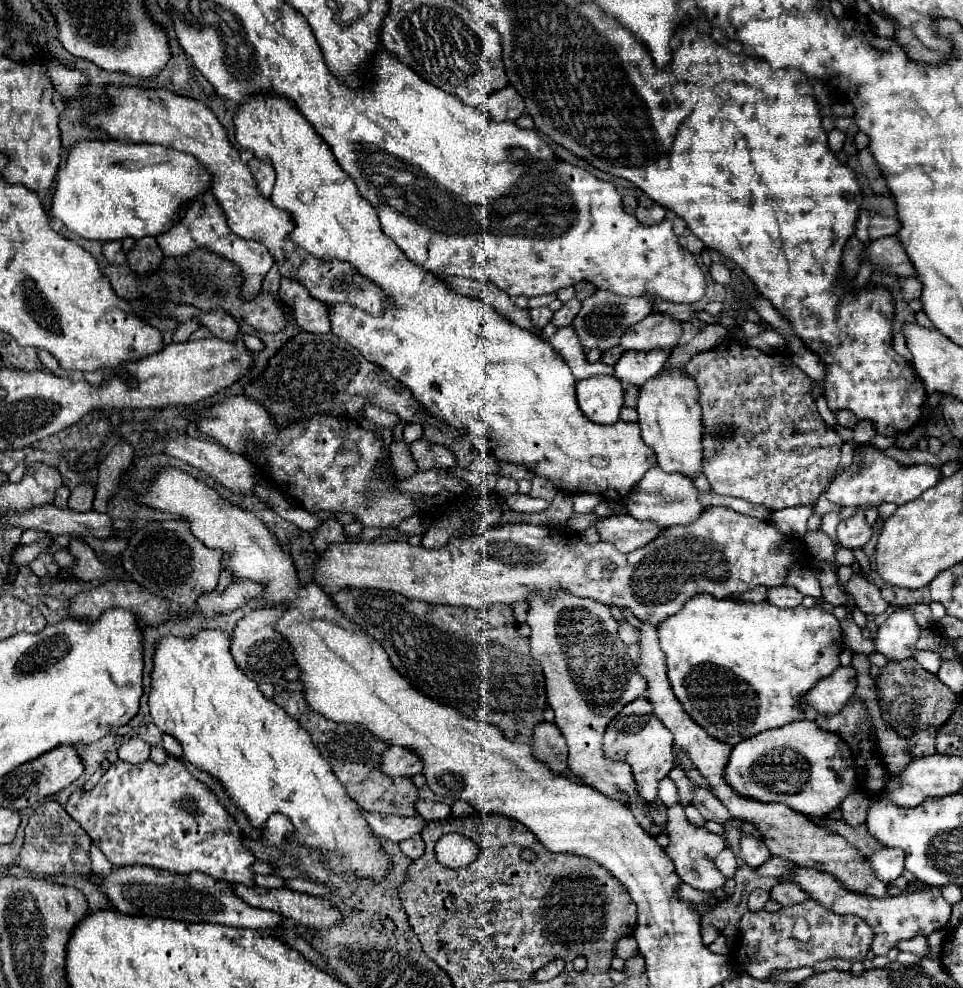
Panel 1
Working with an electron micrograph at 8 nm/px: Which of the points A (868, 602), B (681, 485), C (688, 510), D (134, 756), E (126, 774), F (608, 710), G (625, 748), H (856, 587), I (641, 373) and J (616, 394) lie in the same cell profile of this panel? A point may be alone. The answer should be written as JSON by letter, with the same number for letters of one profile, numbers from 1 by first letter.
{"A":1,"B":2,"C":2,"D":3,"E":4,"F":5,"G":6,"H":1,"I":7,"J":8}

